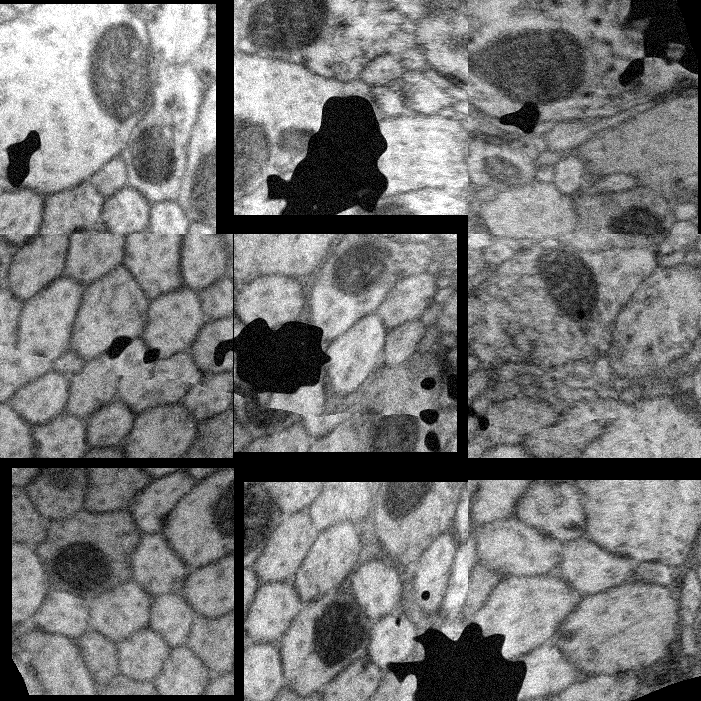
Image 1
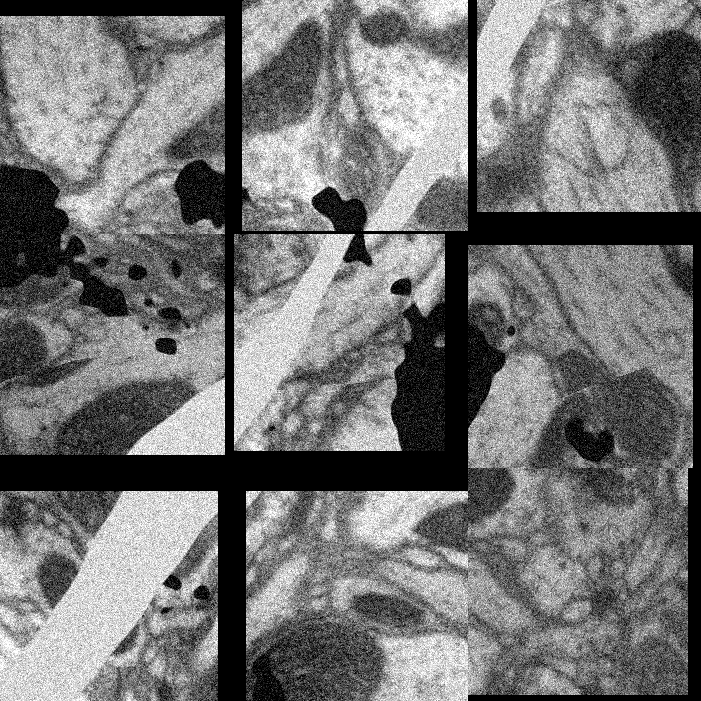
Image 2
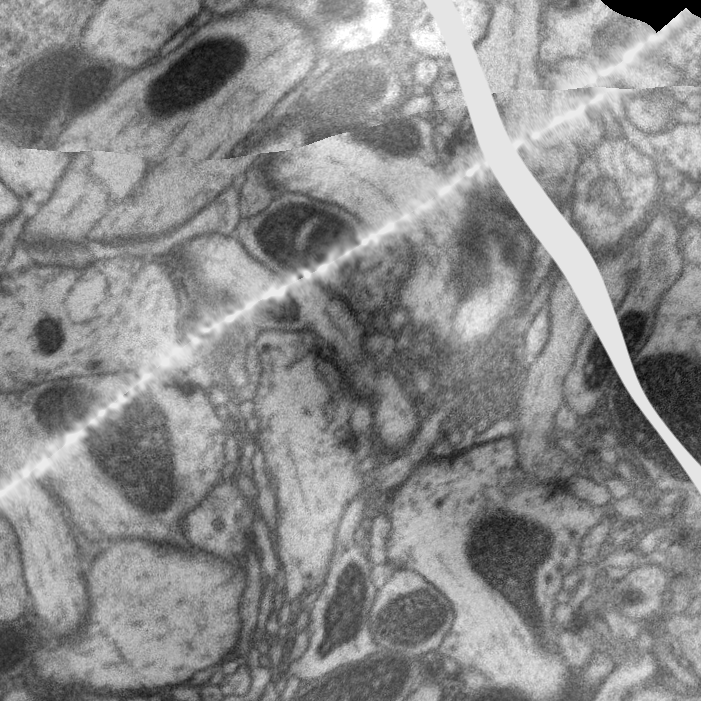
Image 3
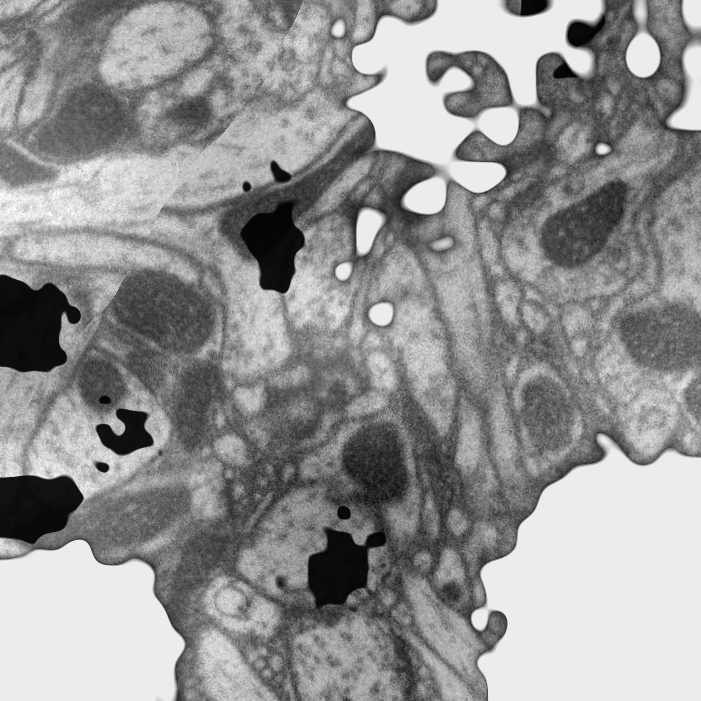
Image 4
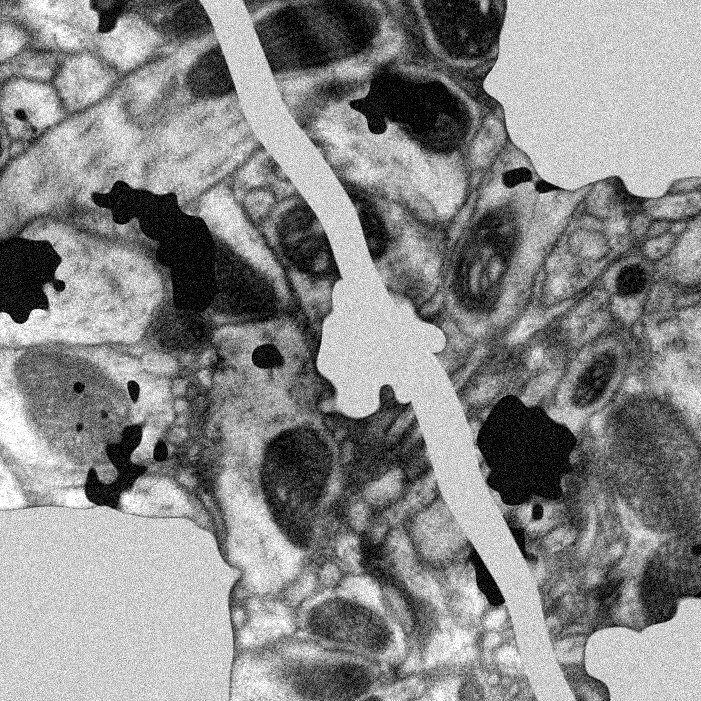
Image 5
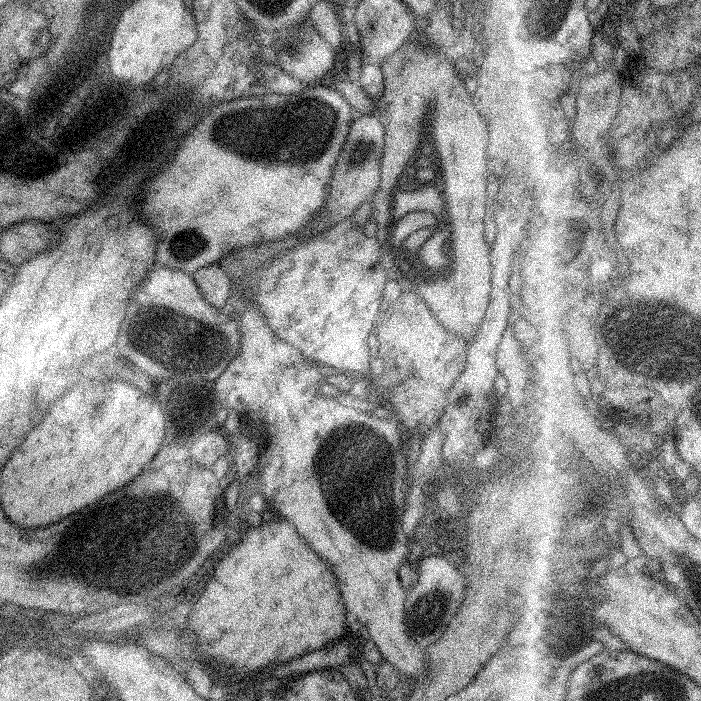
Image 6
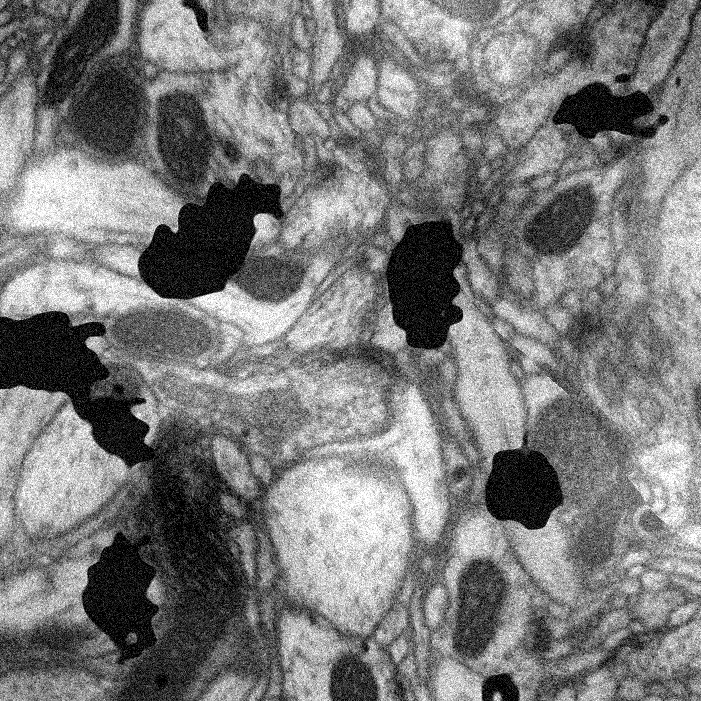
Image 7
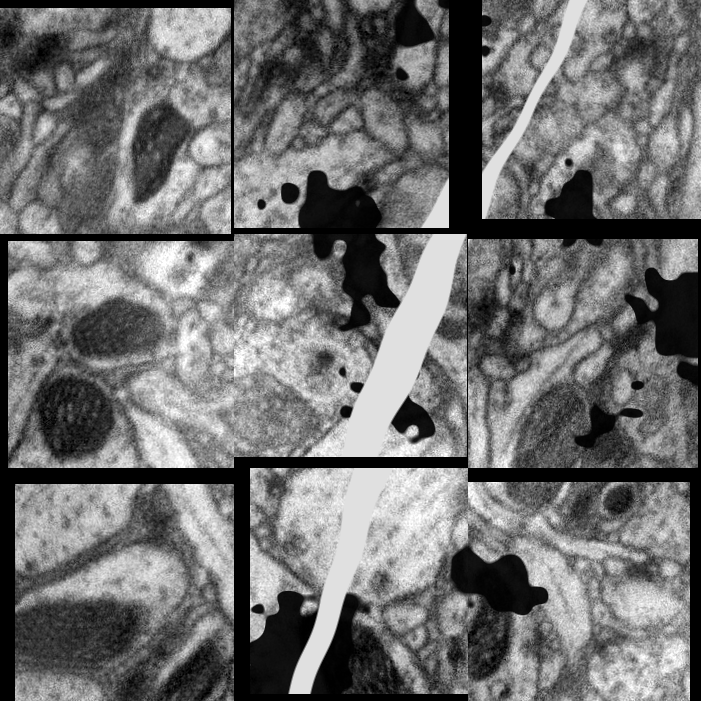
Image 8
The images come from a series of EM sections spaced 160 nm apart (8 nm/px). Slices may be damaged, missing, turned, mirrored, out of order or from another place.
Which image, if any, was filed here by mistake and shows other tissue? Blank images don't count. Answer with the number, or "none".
1

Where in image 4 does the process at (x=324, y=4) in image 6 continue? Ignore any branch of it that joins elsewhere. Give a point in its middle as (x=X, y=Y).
(x=366, y=9)

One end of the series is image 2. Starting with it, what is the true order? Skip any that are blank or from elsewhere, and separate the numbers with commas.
2, 3, 5, 6, 4, 7, 8

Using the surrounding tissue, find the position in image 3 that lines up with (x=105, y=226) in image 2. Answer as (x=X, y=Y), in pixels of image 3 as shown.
(x=259, y=581)

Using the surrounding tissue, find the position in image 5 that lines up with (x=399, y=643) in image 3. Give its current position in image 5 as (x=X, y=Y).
(x=349, y=651)

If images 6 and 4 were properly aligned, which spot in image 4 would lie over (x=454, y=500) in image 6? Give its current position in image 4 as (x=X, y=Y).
(x=475, y=478)

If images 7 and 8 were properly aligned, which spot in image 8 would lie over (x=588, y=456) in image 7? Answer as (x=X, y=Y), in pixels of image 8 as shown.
(x=566, y=434)

